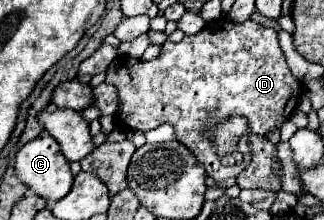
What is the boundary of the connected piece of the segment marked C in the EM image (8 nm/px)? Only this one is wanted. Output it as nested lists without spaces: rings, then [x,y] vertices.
[[[42,134],[30,142],[26,142],[18,154],[16,154],[16,176],[40,198],[44,200],[52,200],[58,202],[60,198],[64,198],[70,188],[72,188],[72,174],[70,174],[70,166],[68,160],[62,158],[62,152],[58,150],[58,144],[54,142],[54,138],[50,138],[50,134]]]

